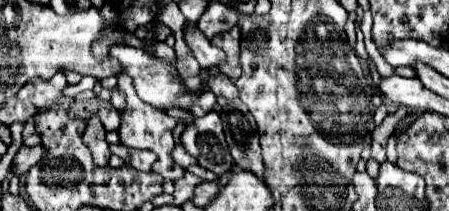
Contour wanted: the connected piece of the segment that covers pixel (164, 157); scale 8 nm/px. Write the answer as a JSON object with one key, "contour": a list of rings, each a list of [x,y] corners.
{"contour":[[[124,75],[118,77],[118,91],[126,97],[126,107],[124,107],[124,111],[120,113],[120,117],[122,117],[120,131],[118,131],[120,141],[122,141],[126,147],[132,147],[132,149],[148,149],[148,151],[156,153],[156,155],[158,155],[158,161],[154,163],[152,171],[156,171],[158,175],[162,175],[164,179],[170,179],[170,181],[180,179],[180,177],[184,175],[184,169],[178,167],[178,165],[172,161],[172,157],[170,157],[170,153],[172,153],[172,149],[174,149],[172,129],[176,127],[178,121],[176,121],[174,117],[170,117],[166,111],[156,109],[156,107],[144,103],[144,101],[136,95],[136,91],[134,91],[130,79],[126,79],[126,81],[122,81],[122,79],[124,79]]]}

